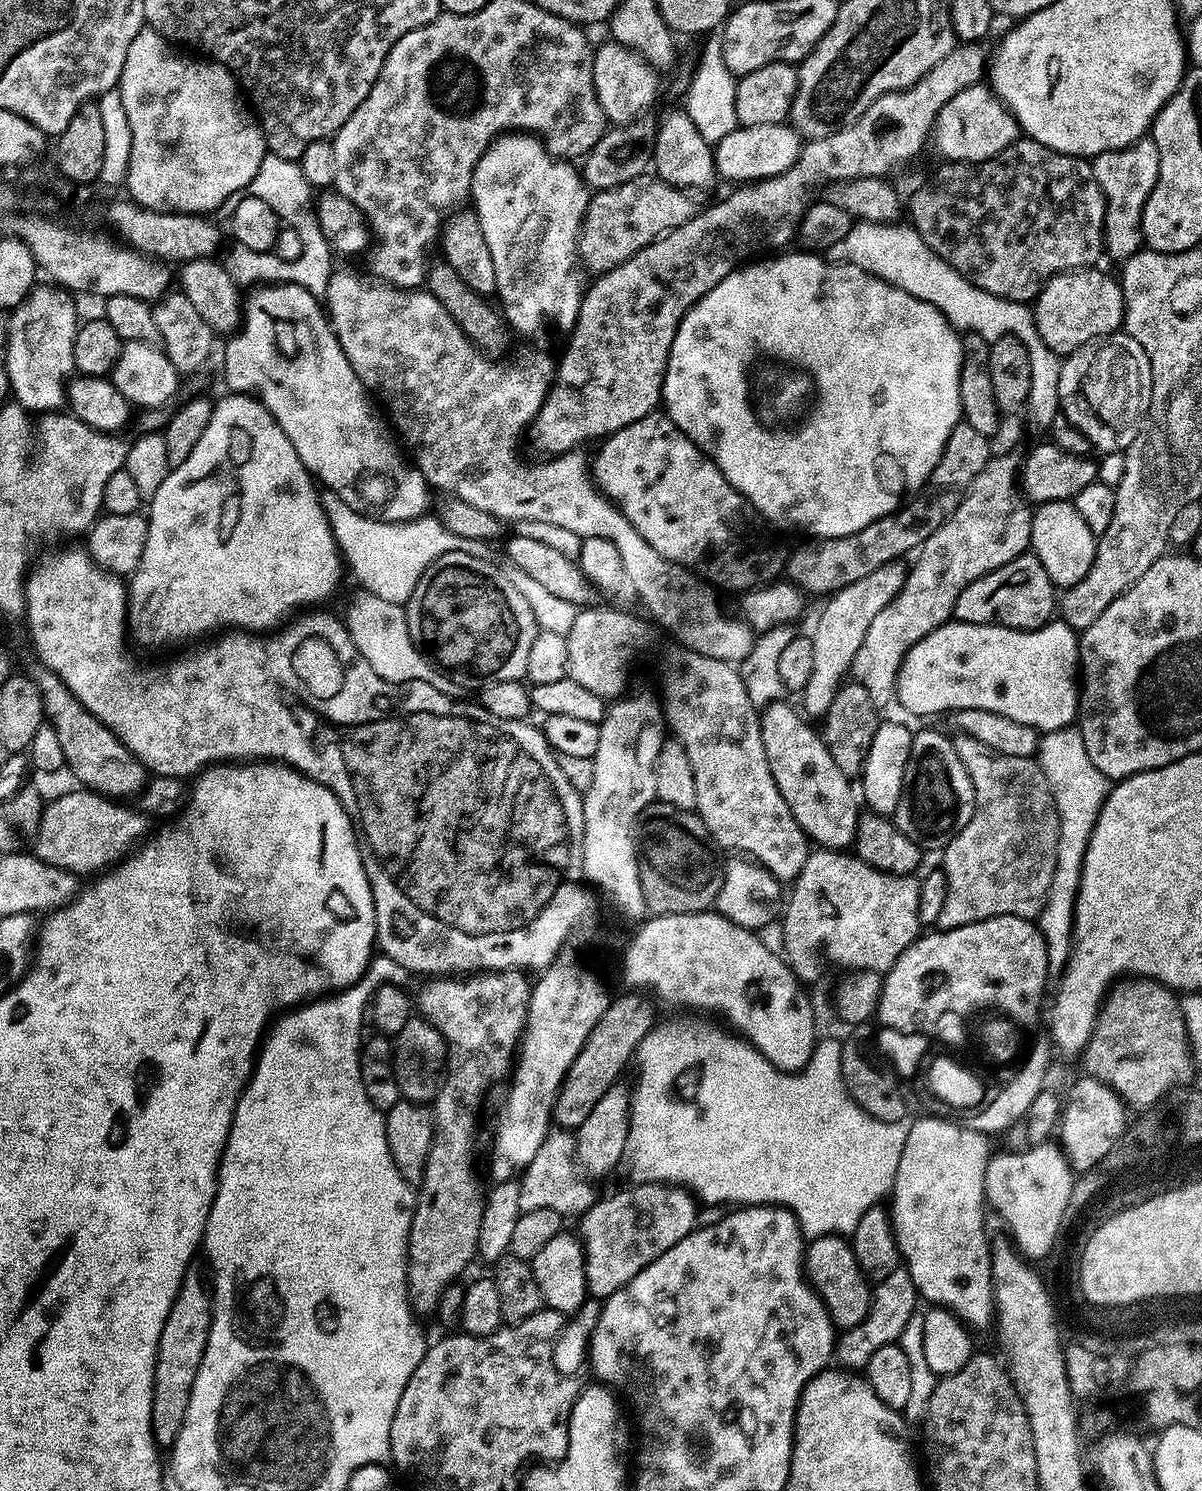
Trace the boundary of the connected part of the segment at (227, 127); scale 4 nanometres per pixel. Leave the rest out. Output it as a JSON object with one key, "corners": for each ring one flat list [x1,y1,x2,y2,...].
{"corners":[[147,26,141,28,140,33,134,38,134,42,130,42,130,50,126,50,126,66,122,70,118,85,122,96,122,103,126,108,126,115,130,122,131,135,129,168,125,174,123,183,126,187,128,186,129,193,127,192,127,195,133,204,140,204,141,207,149,208,154,212,212,214,215,208,222,207,224,203,227,205,233,197,243,193,251,185,254,174,258,174,258,170,262,166,266,155,264,129,260,127,260,121,250,111,249,105,242,99,241,93,238,91,236,77,224,65,217,64,215,60,197,58,195,55,192,55,193,57,183,56,180,52,183,51,177,50,163,36,159,36,153,28]]}

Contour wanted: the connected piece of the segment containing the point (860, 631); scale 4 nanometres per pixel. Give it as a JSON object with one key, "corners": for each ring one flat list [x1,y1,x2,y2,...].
{"corners":[[903,559,886,562,886,566,878,566,878,570,866,574,866,578,850,582,850,586,832,593,823,601,824,609,821,610,816,625,810,629,814,646,814,671,810,673,810,682,806,682,802,693,803,711,809,717,822,718,826,710,830,710,834,694,852,671,854,654,858,654,858,646,862,646,862,638,866,638,866,630,870,630,874,614,878,614,878,610,883,610,885,606,890,606,890,602,902,590,906,575,904,563]]}

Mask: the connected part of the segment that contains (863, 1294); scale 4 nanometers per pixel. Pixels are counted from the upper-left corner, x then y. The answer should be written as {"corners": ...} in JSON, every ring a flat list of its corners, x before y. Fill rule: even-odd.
{"corners":[[836,1235,813,1237,805,1247,804,1272,810,1285,823,1298,827,1312,837,1329,852,1329,862,1322,871,1304,871,1285,854,1258,851,1243]]}

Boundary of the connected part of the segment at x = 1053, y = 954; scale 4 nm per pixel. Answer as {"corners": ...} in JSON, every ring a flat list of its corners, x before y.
{"corners":[[1069,726,1058,731,1043,733,1037,748,1037,763,1046,776,1054,794,1059,816,1058,850,1055,854,1054,878,1047,901,1038,917,1038,927,1047,946,1048,968,1058,974,1068,962,1072,951,1073,910,1077,891,1080,889,1081,867,1084,865,1086,846,1096,825,1098,814,1110,791,1110,781,1104,776,1086,751,1086,744,1079,729]]}

